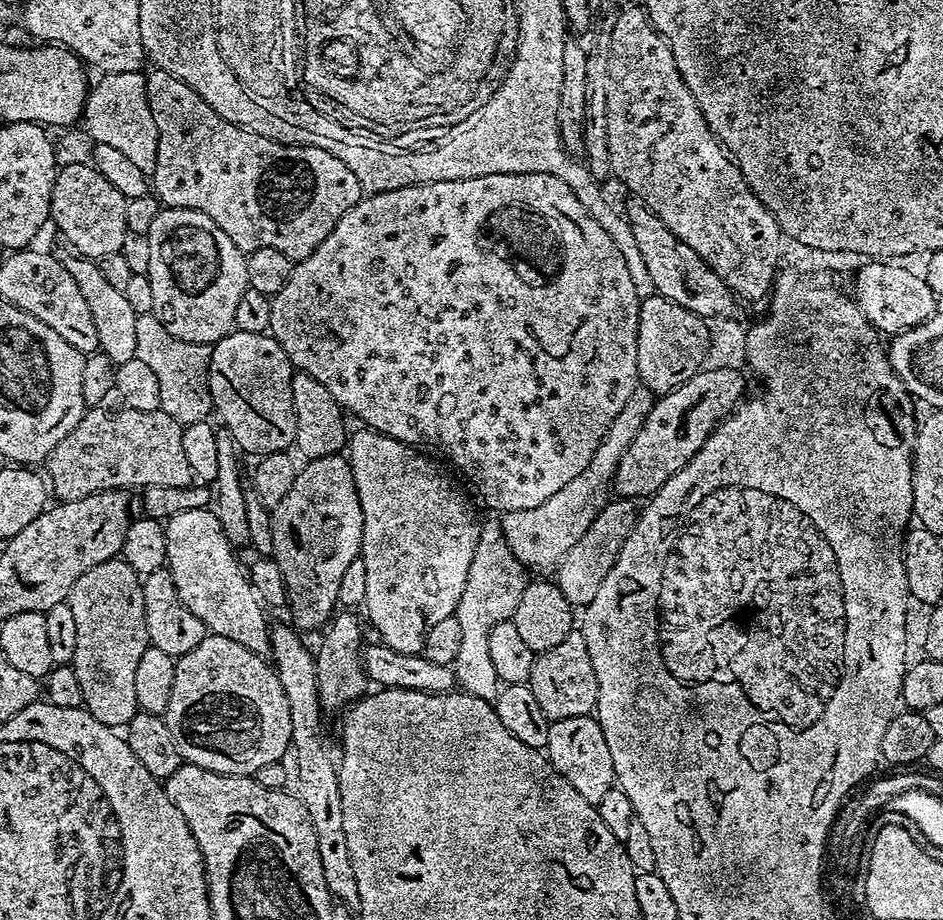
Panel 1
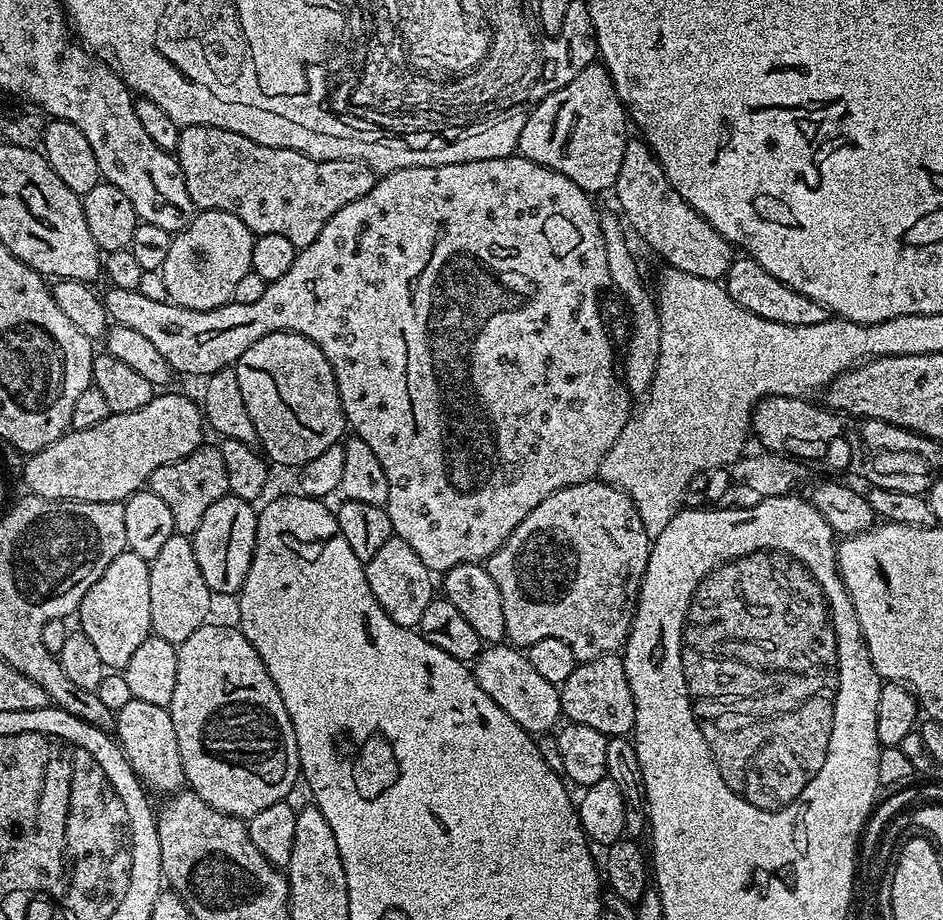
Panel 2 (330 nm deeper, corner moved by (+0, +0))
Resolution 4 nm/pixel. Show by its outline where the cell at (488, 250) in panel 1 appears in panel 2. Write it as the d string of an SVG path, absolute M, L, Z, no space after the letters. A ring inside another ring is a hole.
M513 154L506 158L490 158L482 162L462 162L461 164L430 166L429 168L407 168L406 170L381 175L374 187L365 196L350 202L350 206L342 206L342 210L338 210L338 214L334 214L334 218L330 218L330 222L326 222L326 226L322 226L322 234L318 234L318 238L314 242L310 242L310 246L297 251L294 266L290 266L290 270L286 270L286 274L282 274L282 278L271 281L266 294L262 294L262 298L258 298L258 302L250 302L249 304L229 302L210 310L190 310L168 300L154 302L151 298L146 298L146 294L142 294L138 290L122 290L111 286L105 287L106 290L102 292L102 299L109 317L115 323L130 326L130 330L145 336L158 350L158 354L162 354L162 358L166 358L166 362L171 366L173 373L176 374L185 372L188 376L207 378L214 372L221 372L223 368L235 365L238 357L246 354L246 350L250 350L250 346L254 346L254 342L258 342L258 338L266 338L275 332L297 332L306 338L310 338L314 342L314 346L318 346L318 350L322 350L322 354L326 354L326 362L330 362L330 366L334 370L334 378L338 386L338 394L342 402L347 427L351 431L353 428L356 431L353 432L355 439L366 442L366 446L370 446L370 450L374 450L374 455L378 458L378 462L382 462L382 471L386 473L386 482L388 483L386 507L388 517L392 523L393 533L401 536L406 542L406 546L410 546L410 550L414 550L414 554L418 554L418 558L422 558L422 562L429 572L443 574L450 571L454 566L478 564L487 561L488 557L498 551L510 538L510 534L514 534L514 530L520 525L522 518L526 518L526 514L530 514L530 510L534 510L534 506L546 502L546 498L550 498L550 494L554 494L558 490L593 479L599 473L600 464L606 458L610 446L614 446L614 442L618 442L618 434L622 434L622 426L626 426L626 422L630 419L630 413L633 411L631 402L633 403L633 401L630 399L627 387L625 387L621 377L618 375L618 356L617 353L616 356L612 353L612 340L608 337L608 328L604 325L604 316L600 313L600 291L604 287L607 289L611 285L612 279L610 278L610 266L606 266L606 242L602 238L602 226L600 225L598 208L592 205L592 200L593 197L580 189L574 182L570 182L570 178L566 178L546 166L536 164L533 160L528 160L519 154Z

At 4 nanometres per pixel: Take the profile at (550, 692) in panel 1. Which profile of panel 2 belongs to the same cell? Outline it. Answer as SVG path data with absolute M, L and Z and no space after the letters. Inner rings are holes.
M609 654L577 663L574 674L559 689L560 711L571 723L591 726L609 738L628 736L635 729L634 694L619 655Z

